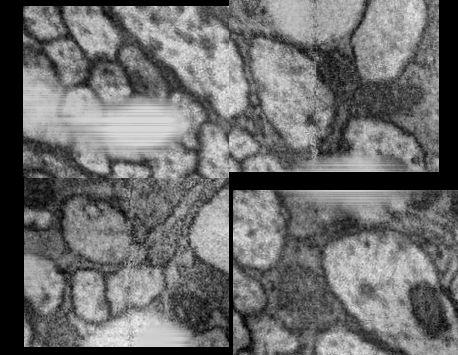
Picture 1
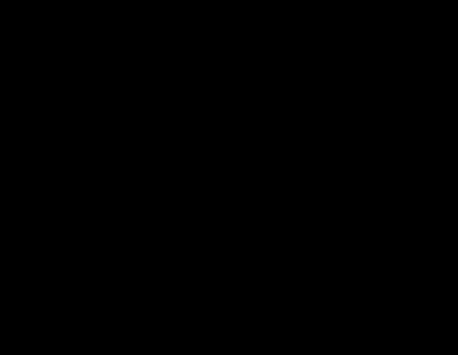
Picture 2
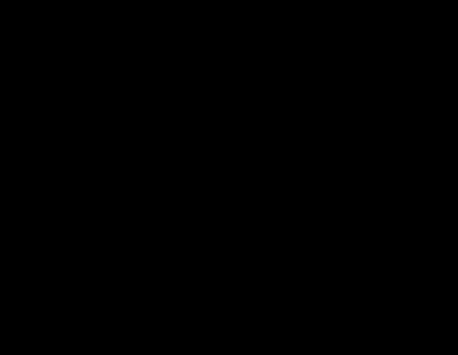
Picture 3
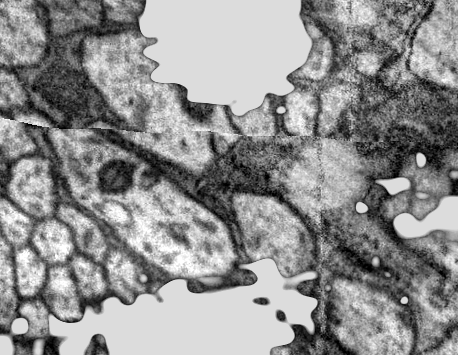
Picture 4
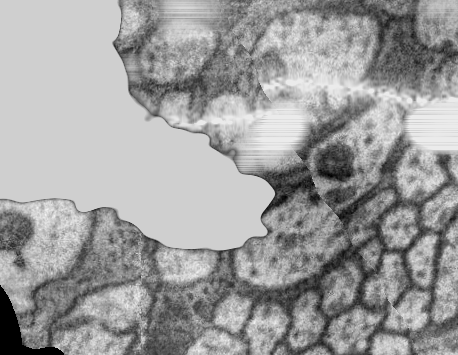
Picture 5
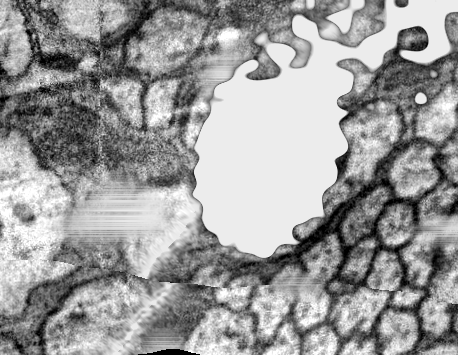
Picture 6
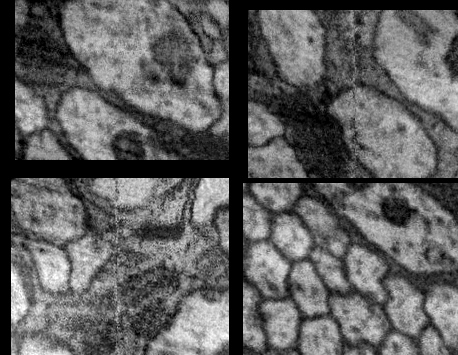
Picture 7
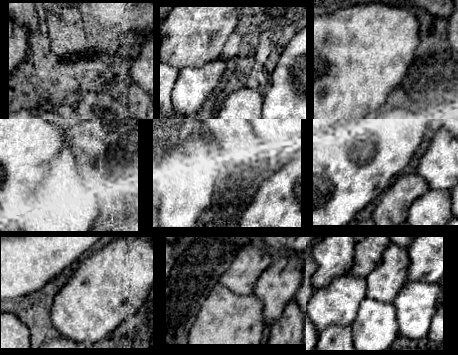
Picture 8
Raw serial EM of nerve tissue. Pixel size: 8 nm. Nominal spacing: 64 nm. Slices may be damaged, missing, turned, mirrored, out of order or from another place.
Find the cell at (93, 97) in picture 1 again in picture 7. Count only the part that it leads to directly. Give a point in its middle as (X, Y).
(267, 272)

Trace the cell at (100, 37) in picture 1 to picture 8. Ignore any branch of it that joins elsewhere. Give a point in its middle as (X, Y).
(447, 161)

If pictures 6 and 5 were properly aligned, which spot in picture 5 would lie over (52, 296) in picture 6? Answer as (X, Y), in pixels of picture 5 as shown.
(65, 297)

